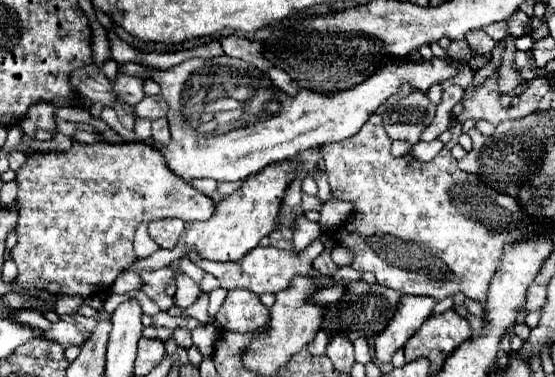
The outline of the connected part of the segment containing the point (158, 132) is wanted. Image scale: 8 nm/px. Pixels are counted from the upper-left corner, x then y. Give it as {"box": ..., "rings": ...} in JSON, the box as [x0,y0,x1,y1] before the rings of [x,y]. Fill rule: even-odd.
{"box":[152,118,170,144],"rings":[[[158,118],[158,120],[152,122],[152,136],[160,144],[168,144],[170,142],[170,130],[168,130],[166,118]]]}

